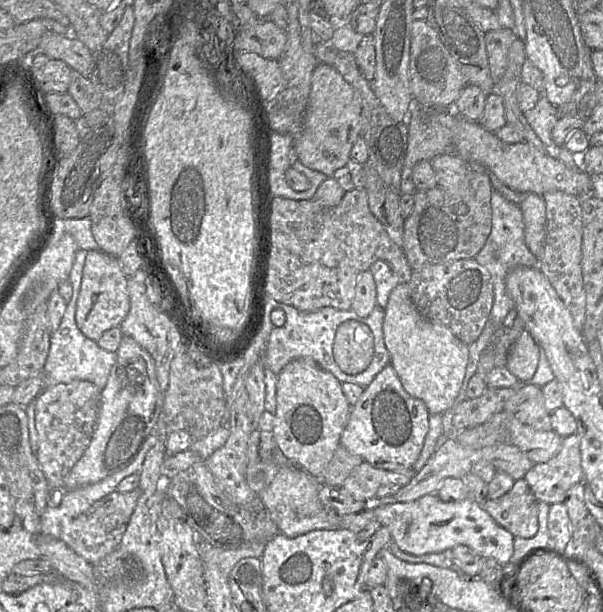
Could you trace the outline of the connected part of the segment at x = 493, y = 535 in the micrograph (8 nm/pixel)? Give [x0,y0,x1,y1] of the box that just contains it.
[341,493,514,565]

